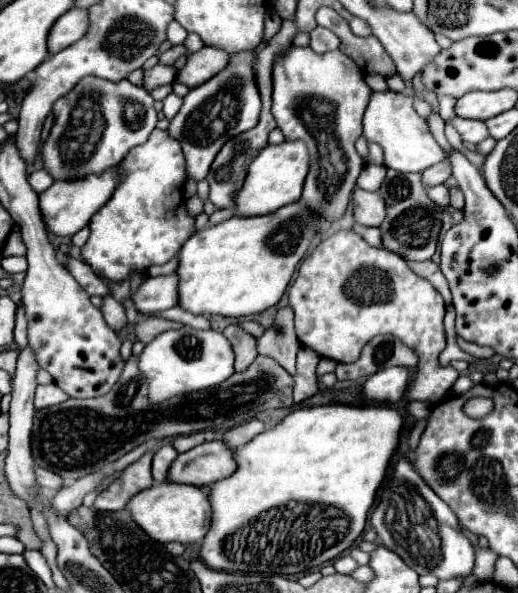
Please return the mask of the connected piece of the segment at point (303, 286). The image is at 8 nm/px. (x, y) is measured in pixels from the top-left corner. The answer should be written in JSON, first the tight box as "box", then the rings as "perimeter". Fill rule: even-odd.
{"box":[290,230,458,404],"perimeter":[[[340,230],[330,238],[322,240],[310,256],[302,262],[294,284],[290,286],[290,306],[296,314],[296,334],[298,340],[318,352],[324,358],[336,362],[354,362],[358,360],[364,344],[378,334],[394,334],[406,346],[418,352],[418,372],[408,386],[408,400],[424,400],[438,404],[450,392],[452,384],[458,378],[458,372],[452,366],[442,368],[438,364],[440,352],[446,348],[446,332],[444,332],[444,300],[436,292],[436,288],[416,276],[406,260],[390,250],[378,250],[370,246],[362,236],[352,230]]]}

